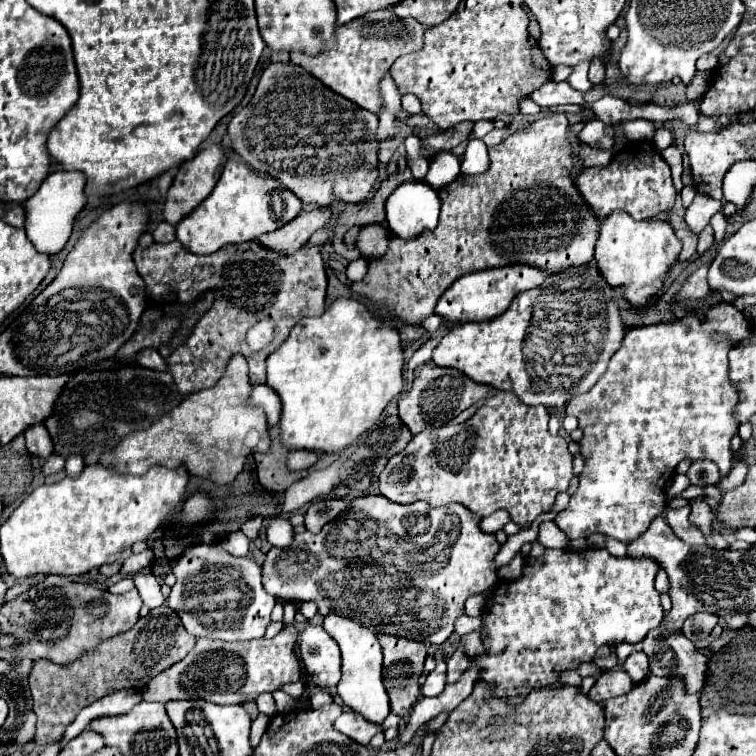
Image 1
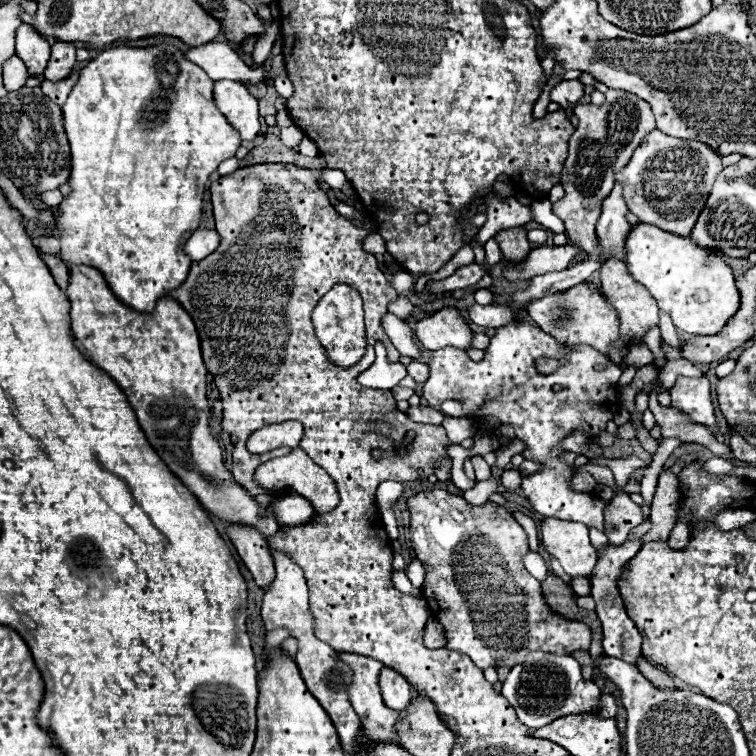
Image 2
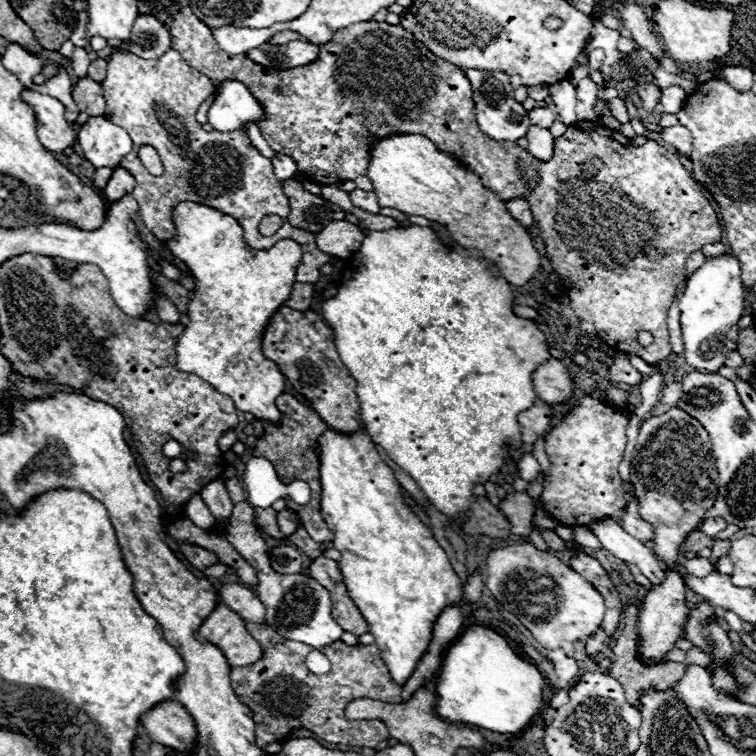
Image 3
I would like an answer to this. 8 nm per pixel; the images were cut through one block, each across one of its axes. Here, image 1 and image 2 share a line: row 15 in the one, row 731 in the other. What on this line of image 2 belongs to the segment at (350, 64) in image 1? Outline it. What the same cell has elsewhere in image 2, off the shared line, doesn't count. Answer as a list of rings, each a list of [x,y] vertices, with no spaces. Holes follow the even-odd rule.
[[[338,654],[340,660],[348,662],[354,670],[354,678],[352,678],[352,684],[348,686],[348,696],[350,696],[350,702],[356,710],[356,714],[360,716],[360,722],[364,726],[364,738],[368,740],[394,740],[398,742],[398,736],[394,732],[394,724],[398,722],[398,712],[386,708],[386,704],[382,702],[382,696],[380,696],[380,686],[378,686],[378,676],[380,676],[380,670],[382,670],[382,664],[374,658],[366,658],[366,656],[348,656],[348,654]]]

